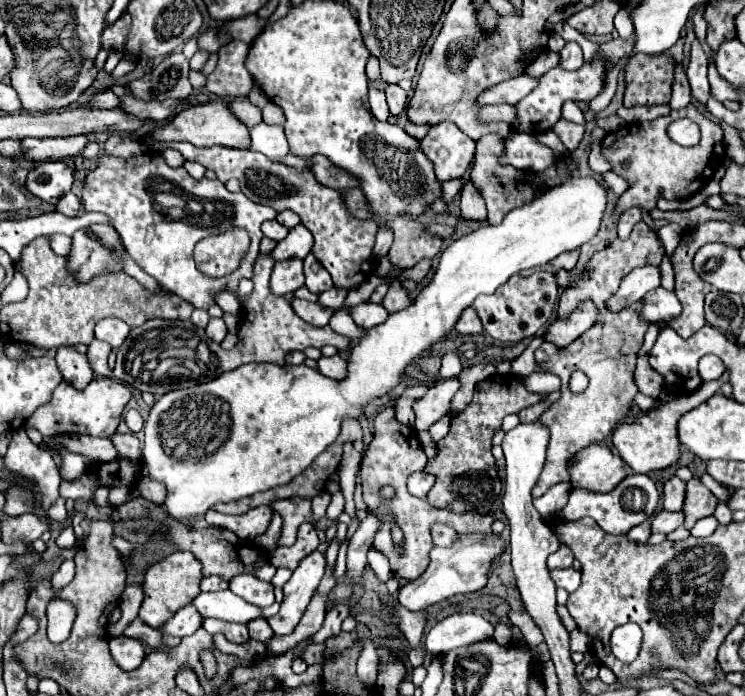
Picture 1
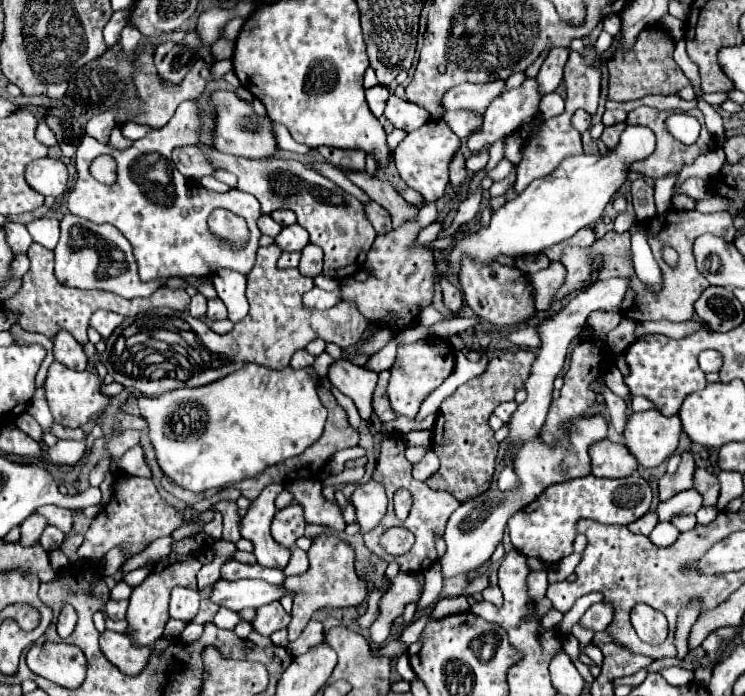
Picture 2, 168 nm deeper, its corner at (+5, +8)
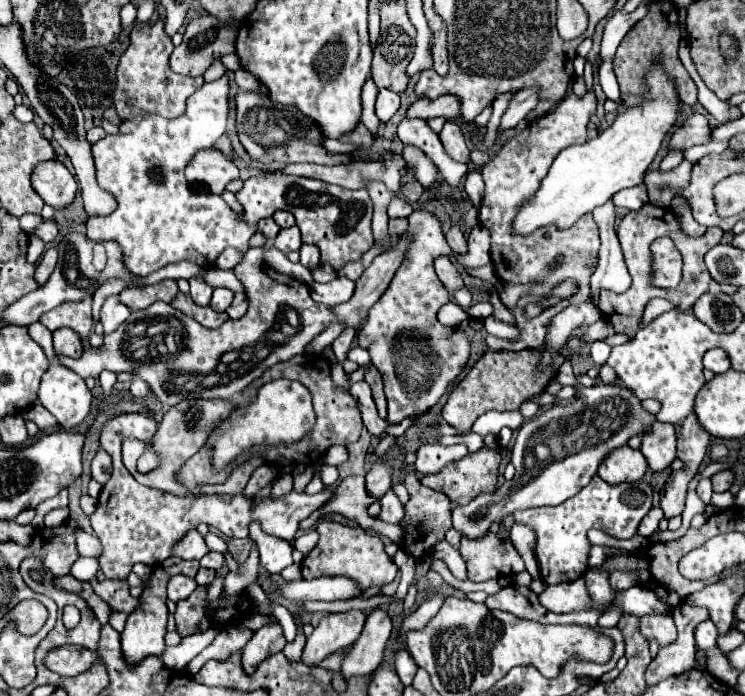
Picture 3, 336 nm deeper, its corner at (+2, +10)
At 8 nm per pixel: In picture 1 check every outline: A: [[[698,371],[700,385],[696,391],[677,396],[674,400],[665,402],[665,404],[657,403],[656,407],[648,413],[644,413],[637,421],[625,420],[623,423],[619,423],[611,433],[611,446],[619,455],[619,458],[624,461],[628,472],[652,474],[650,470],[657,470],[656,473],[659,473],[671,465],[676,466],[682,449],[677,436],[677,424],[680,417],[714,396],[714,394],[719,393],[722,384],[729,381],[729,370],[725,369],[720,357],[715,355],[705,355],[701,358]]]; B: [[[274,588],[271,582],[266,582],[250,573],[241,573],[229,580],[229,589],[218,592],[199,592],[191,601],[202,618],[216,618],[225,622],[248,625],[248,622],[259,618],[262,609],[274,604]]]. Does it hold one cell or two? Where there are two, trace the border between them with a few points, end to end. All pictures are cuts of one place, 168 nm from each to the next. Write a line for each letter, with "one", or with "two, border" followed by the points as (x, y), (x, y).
A: two, border (725, 369), (717, 380), (700, 382)
B: two, border (229, 589), (245, 601), (261, 609)

